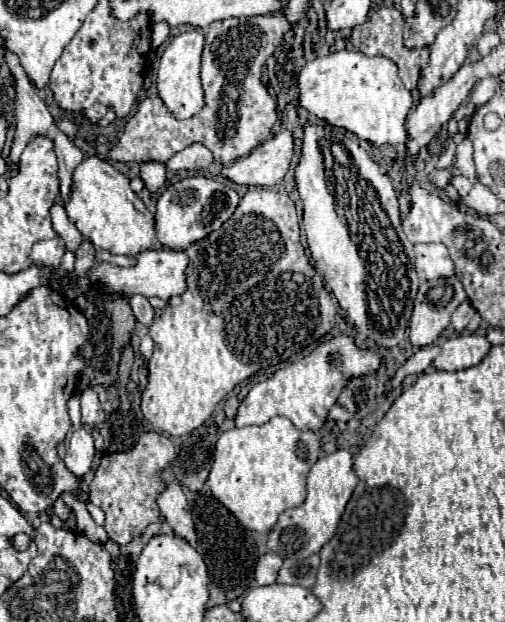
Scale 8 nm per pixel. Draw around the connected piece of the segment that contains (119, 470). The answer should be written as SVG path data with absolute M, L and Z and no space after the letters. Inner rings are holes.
M157 432L141 434L137 446L131 452L103 454L95 478L89 486L89 502L105 512L105 530L113 542L127 544L137 538L151 522L163 522L155 498L165 488L159 472L171 460L175 460L175 448L167 436Z

